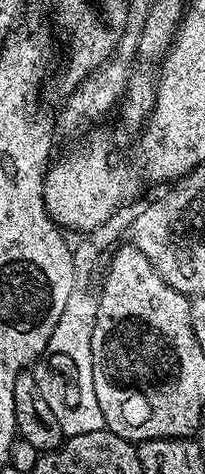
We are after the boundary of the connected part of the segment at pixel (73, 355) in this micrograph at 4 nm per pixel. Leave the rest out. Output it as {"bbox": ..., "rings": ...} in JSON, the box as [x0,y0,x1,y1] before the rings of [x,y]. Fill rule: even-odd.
{"bbox":[31,287,105,437],"rings":[[[75,287],[71,291],[71,299],[67,299],[63,315],[59,315],[59,323],[55,323],[55,331],[47,347],[31,369],[43,399],[47,399],[47,407],[51,407],[51,415],[59,419],[59,427],[63,427],[66,437],[87,435],[87,431],[105,428],[103,411],[99,411],[99,399],[95,399],[91,371],[91,335],[96,314],[97,297],[81,287]]]}

